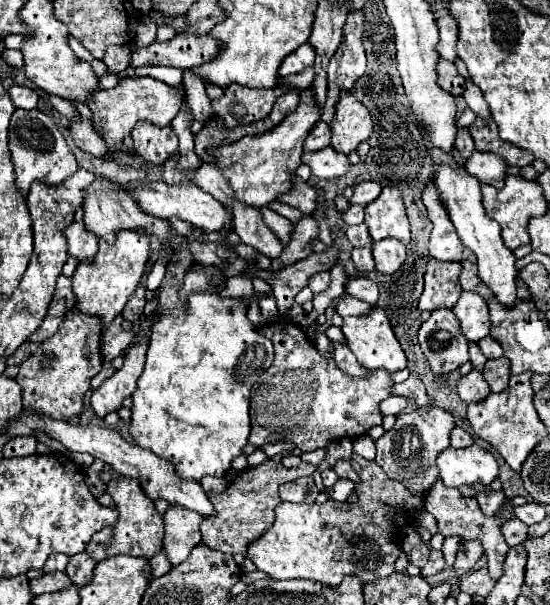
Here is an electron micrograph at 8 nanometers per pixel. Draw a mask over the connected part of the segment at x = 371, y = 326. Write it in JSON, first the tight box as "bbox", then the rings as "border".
{"bbox":[342,307,406,373],"border":[[[374,307],[366,315],[344,317],[342,333],[348,341],[350,351],[356,355],[356,359],[362,367],[366,367],[366,369],[386,369],[390,373],[406,367],[406,355],[404,355],[394,331],[392,331],[392,325],[390,325],[384,309]]]}

